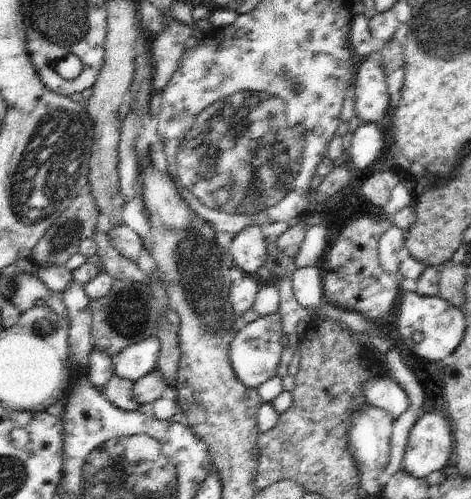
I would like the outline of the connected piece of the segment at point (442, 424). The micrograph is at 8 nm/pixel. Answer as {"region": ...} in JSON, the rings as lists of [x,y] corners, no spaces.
{"region":[[[434,411],[420,415],[410,429],[400,469],[426,479],[432,471],[442,471],[452,459],[452,429],[448,419]]]}

